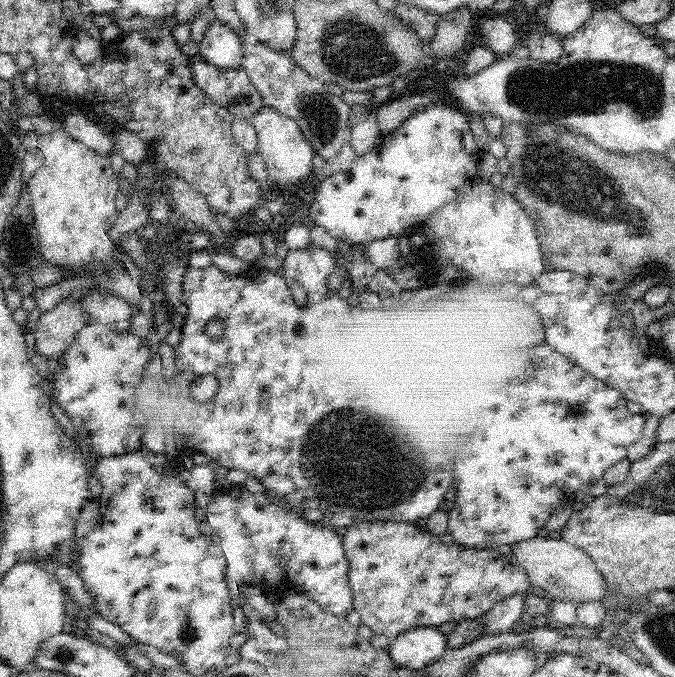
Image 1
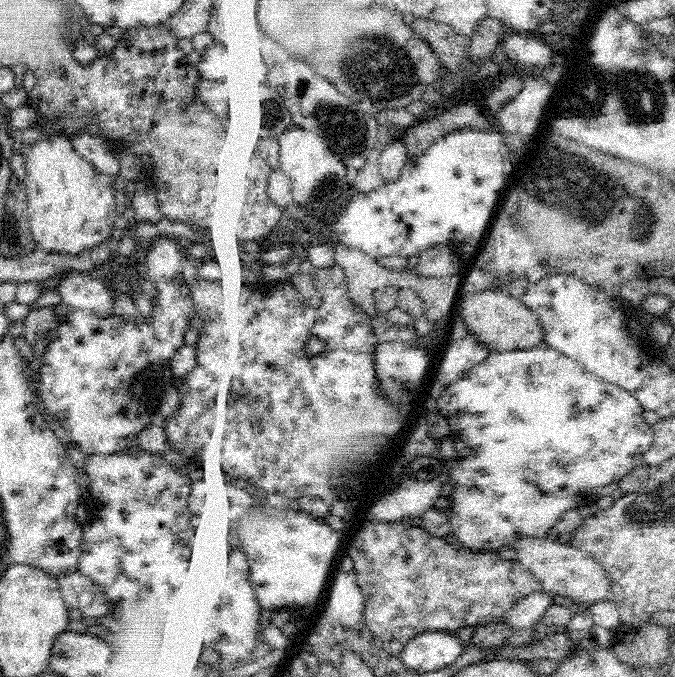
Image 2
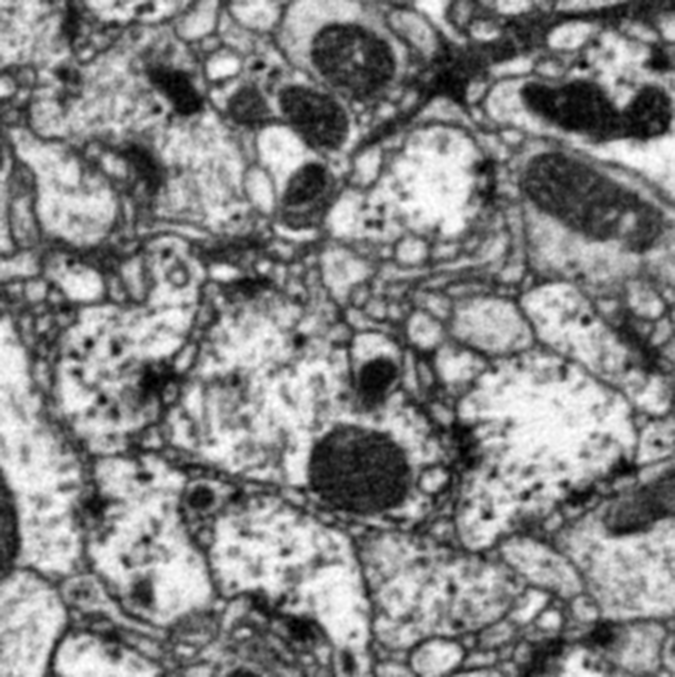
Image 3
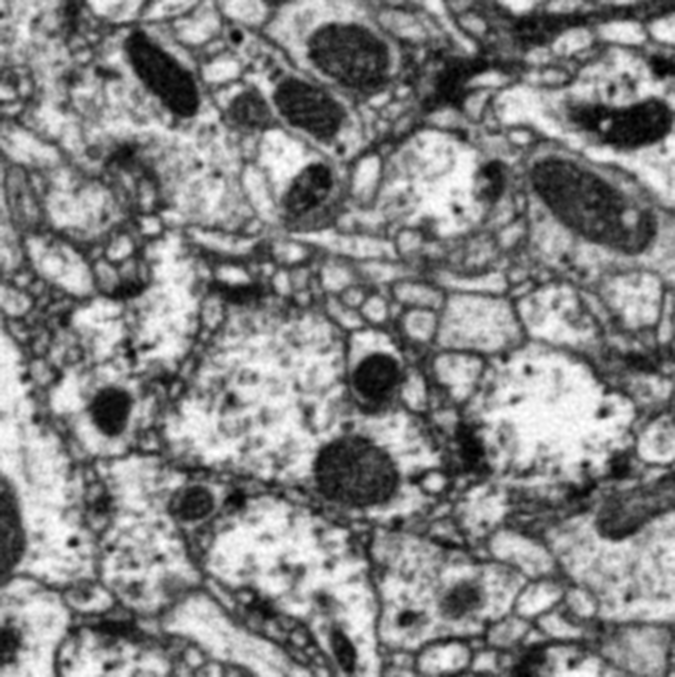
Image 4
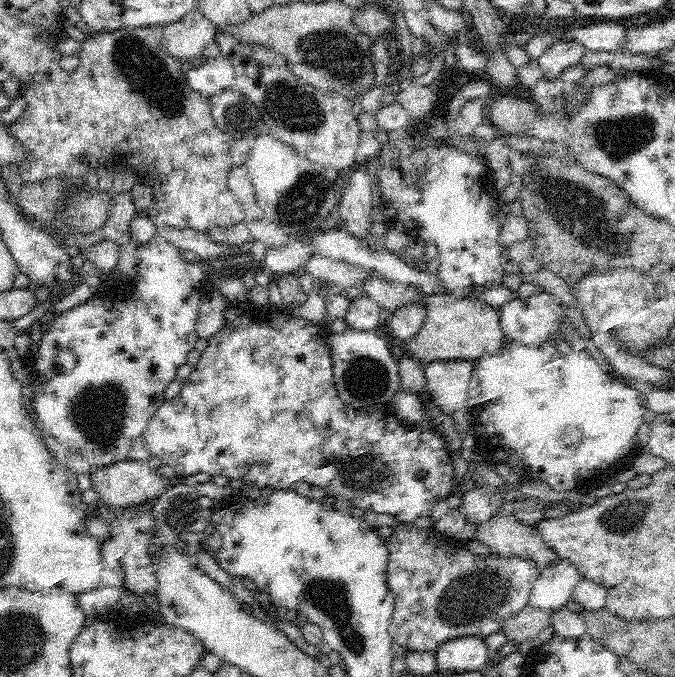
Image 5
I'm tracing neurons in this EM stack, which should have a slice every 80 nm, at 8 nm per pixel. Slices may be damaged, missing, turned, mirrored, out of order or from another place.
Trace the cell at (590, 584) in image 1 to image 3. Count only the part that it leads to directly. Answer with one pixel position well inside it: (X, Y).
(543, 567)

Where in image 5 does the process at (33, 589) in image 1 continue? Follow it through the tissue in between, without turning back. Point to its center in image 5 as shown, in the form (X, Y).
(24, 647)

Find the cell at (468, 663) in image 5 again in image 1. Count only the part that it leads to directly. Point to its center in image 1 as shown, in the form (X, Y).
(417, 649)

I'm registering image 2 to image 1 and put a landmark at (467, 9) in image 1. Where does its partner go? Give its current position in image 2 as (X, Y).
(497, 29)

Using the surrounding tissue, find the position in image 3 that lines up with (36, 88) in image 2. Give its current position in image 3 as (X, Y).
(40, 87)

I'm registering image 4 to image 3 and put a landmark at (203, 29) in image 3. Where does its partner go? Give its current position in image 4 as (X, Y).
(203, 29)

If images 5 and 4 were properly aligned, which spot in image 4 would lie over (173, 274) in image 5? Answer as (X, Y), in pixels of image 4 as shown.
(183, 269)

